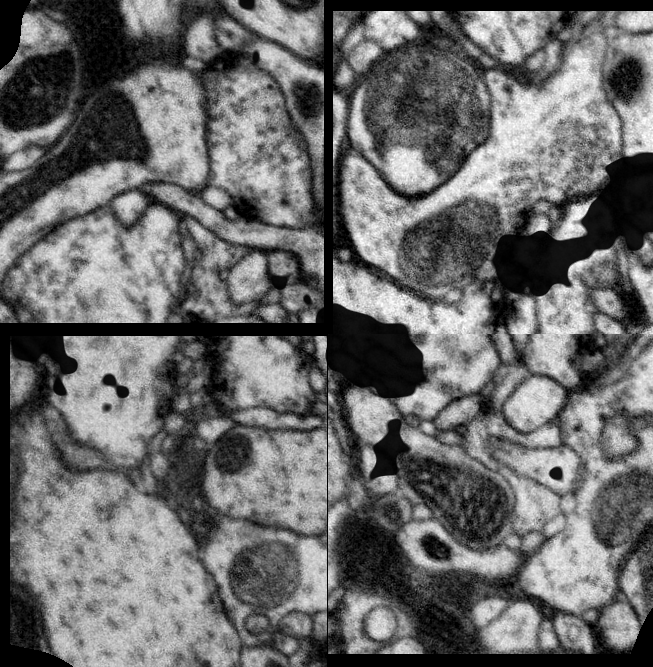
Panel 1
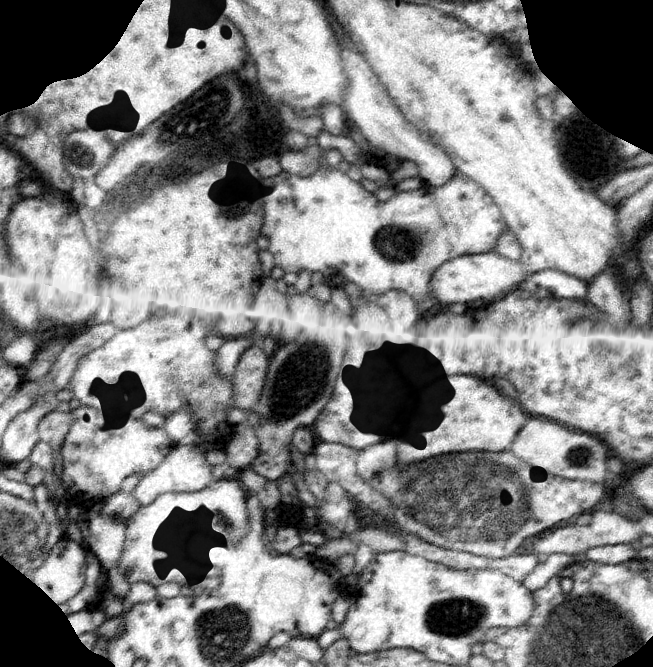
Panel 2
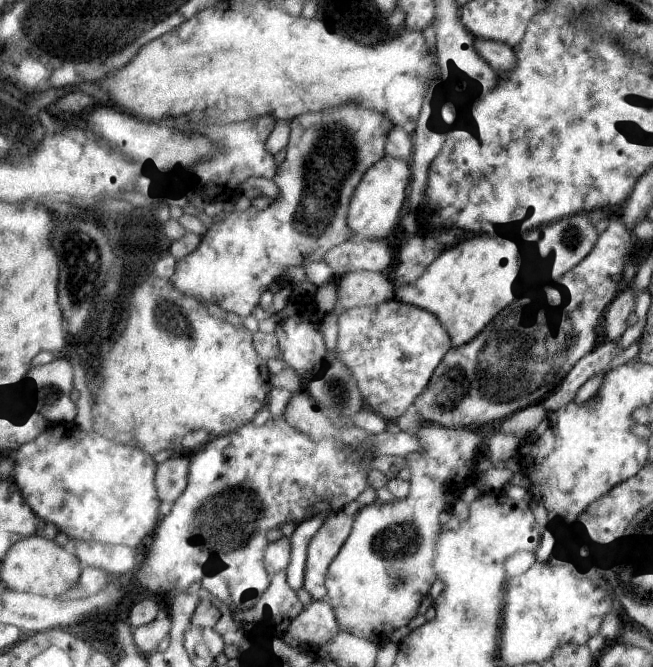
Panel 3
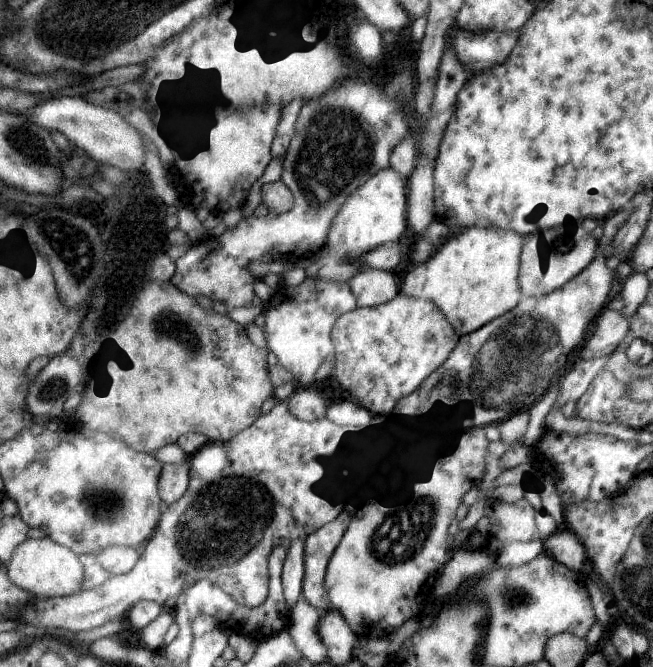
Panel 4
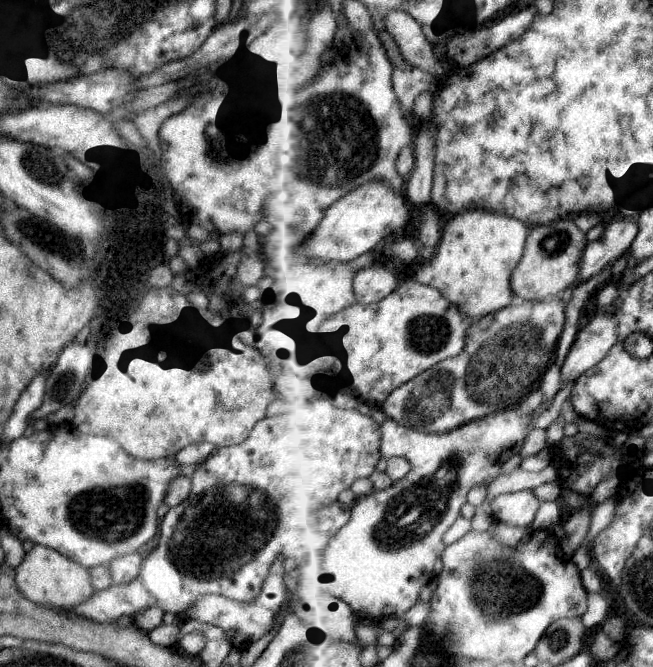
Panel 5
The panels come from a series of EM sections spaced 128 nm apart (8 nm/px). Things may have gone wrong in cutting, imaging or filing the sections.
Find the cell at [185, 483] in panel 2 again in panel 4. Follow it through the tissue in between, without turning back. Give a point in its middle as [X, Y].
[318, 548]

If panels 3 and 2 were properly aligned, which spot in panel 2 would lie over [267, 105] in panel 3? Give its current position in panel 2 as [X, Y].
[452, 137]

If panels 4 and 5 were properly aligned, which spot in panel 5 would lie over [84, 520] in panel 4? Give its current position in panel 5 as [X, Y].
[84, 528]

